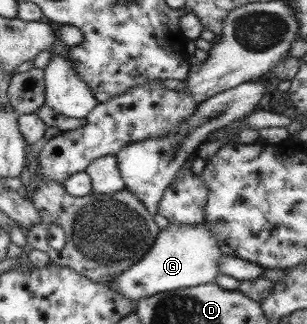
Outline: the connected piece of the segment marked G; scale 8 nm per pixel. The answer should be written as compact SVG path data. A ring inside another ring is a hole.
M206 221L195 225L173 225L161 222L160 231L150 250L111 282L119 295L133 302L156 293L190 288L214 281L220 254L217 238Z

